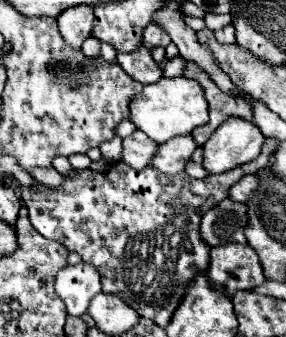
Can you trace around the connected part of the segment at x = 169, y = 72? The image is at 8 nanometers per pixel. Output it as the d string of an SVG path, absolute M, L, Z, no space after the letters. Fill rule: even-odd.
M179 56L166 62L163 68L163 76L166 77L178 77L182 76L186 61Z

